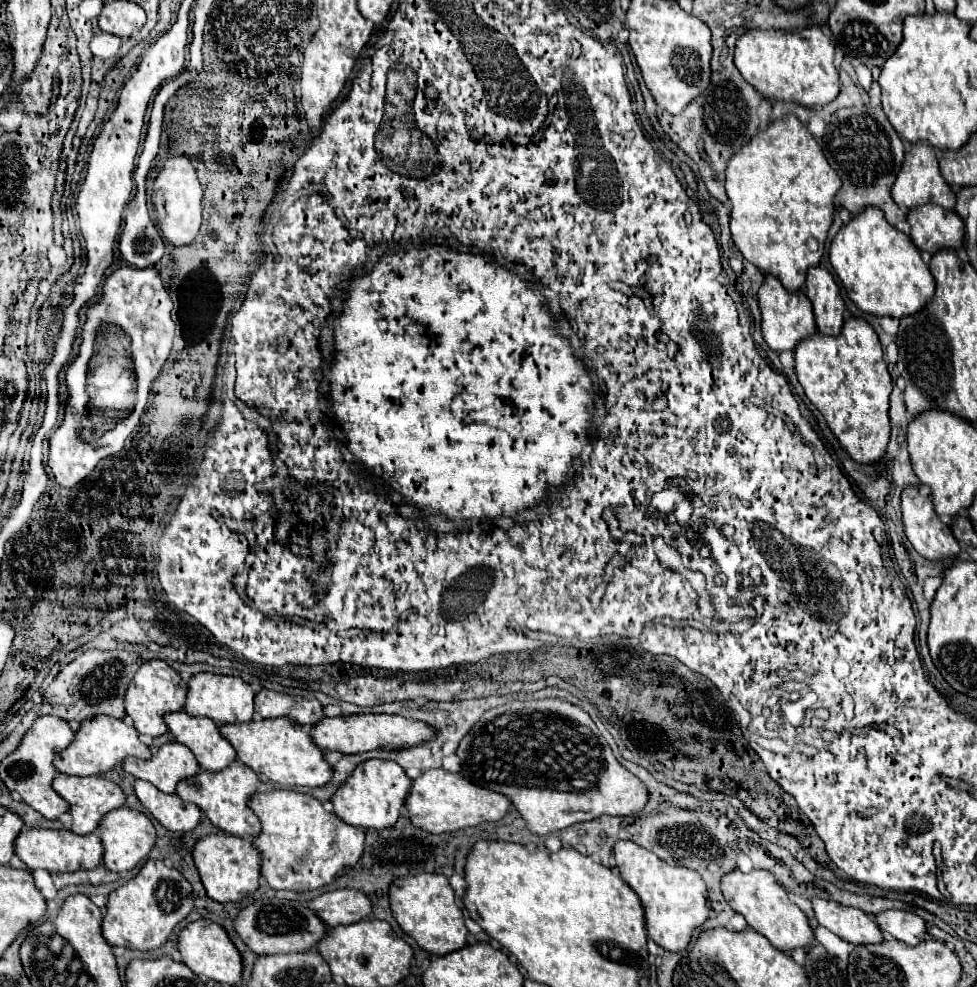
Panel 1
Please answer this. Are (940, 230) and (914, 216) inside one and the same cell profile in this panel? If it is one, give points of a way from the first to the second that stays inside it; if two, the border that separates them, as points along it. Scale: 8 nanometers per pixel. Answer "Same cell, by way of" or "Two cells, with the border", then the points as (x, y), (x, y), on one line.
Same cell, by way of (940, 221)

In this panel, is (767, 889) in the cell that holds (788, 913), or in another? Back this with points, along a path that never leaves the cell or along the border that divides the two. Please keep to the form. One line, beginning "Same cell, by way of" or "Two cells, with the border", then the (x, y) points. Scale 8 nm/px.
Same cell, by way of (776, 902)

